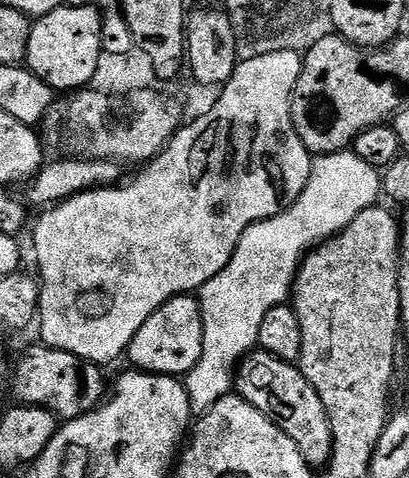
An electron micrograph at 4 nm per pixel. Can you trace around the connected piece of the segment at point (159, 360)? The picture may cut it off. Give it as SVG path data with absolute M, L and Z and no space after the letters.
M191 294L180 295L162 305L138 329L130 348L130 356L137 368L145 373L184 377L202 357L202 313L199 302Z

